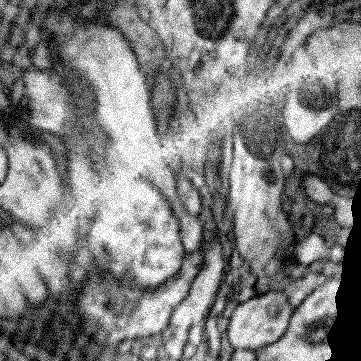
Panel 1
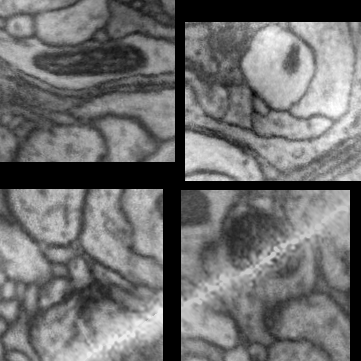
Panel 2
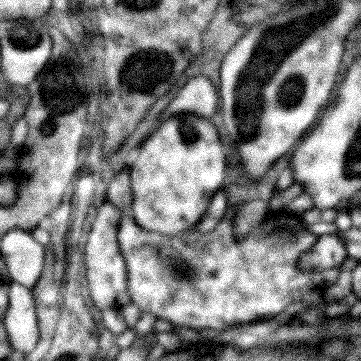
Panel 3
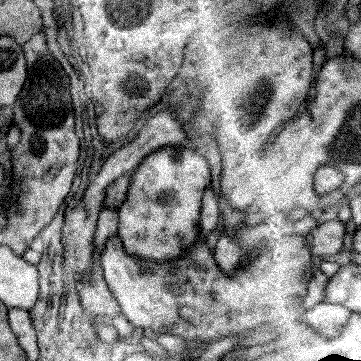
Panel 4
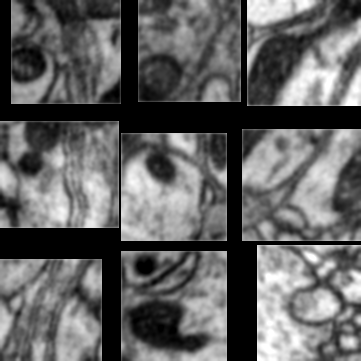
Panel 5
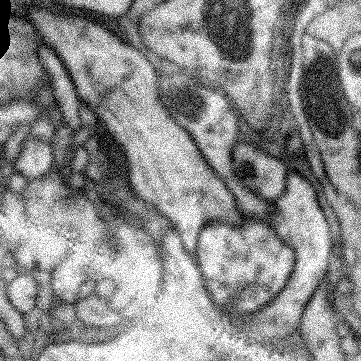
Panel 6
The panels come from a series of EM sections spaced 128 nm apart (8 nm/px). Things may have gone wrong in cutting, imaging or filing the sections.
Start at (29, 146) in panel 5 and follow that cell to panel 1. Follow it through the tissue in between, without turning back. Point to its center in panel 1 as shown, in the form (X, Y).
(256, 185)

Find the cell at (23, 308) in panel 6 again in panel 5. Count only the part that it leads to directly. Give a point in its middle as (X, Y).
(315, 307)

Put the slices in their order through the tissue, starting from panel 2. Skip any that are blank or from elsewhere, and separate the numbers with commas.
2, 6, 1, 4, 3, 5

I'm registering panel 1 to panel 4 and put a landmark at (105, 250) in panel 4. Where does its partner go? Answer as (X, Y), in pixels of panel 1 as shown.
(189, 278)

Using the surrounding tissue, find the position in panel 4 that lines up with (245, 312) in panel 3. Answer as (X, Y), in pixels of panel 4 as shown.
(241, 321)

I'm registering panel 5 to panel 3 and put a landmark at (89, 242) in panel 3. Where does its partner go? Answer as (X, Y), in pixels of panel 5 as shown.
(63, 307)

